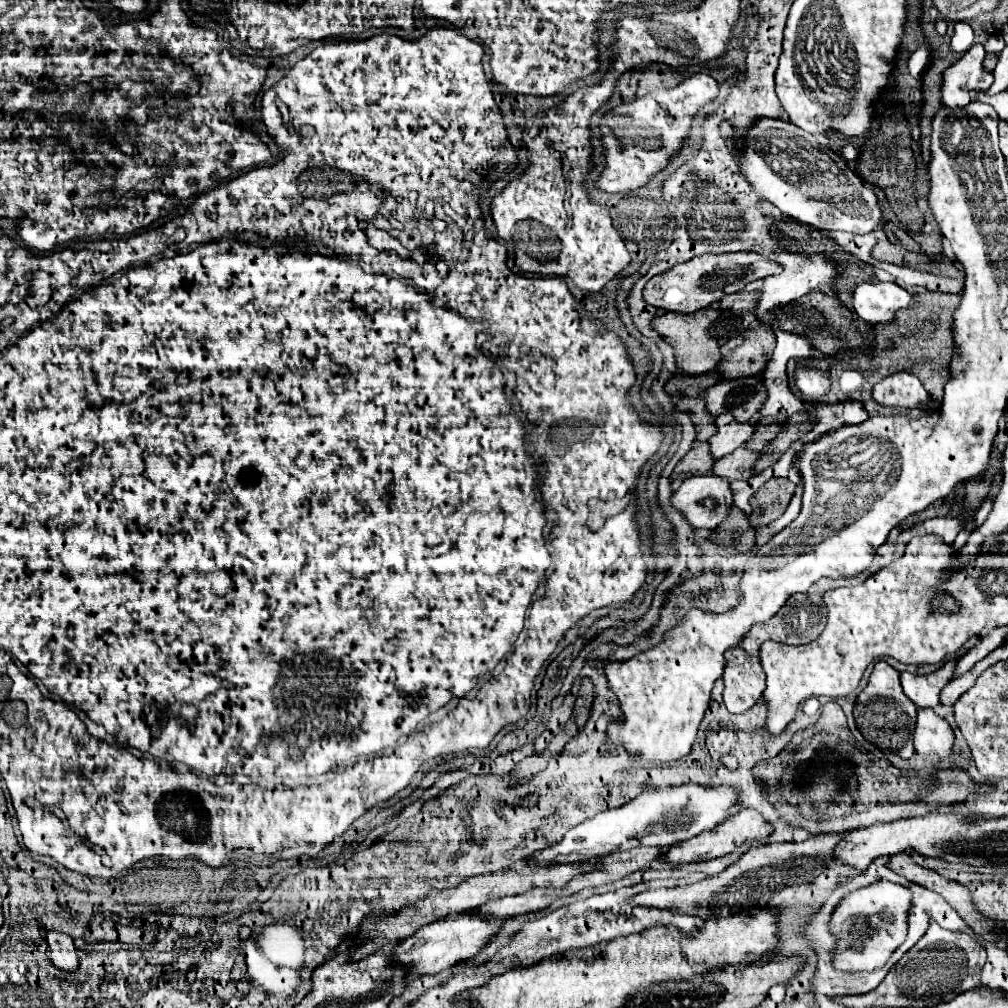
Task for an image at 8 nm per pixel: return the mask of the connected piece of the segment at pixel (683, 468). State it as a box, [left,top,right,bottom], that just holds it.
[669,442,713,482]

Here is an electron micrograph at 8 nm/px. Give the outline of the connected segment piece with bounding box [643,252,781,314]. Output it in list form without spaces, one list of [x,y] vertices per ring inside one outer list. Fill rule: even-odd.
[[[729,252],[729,254],[703,254],[697,258],[691,258],[687,262],[675,264],[671,270],[653,276],[643,290],[643,300],[655,308],[661,308],[665,312],[697,312],[713,302],[721,300],[725,294],[739,292],[745,284],[769,276],[779,274],[781,266],[759,256],[753,252]]]

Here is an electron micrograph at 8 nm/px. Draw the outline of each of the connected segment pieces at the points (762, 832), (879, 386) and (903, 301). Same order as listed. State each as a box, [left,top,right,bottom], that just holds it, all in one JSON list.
[[661,810,771,864],[873,372,941,418],[853,280,915,324]]

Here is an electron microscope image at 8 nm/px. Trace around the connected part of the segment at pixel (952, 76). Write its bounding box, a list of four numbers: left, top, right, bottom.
[941,44,993,108]

